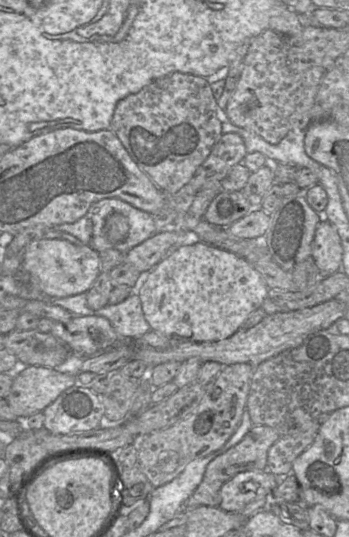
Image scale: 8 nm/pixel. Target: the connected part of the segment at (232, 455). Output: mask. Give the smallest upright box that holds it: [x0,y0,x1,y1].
[185,425,280,509]

